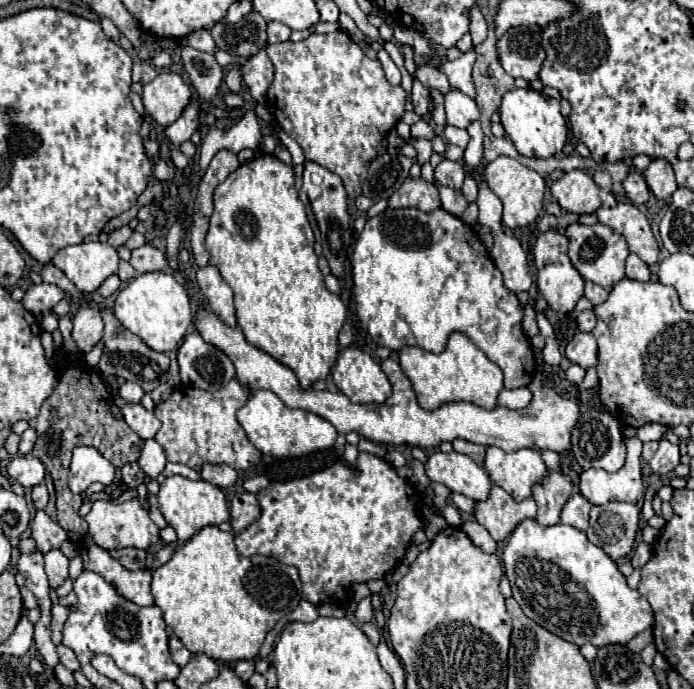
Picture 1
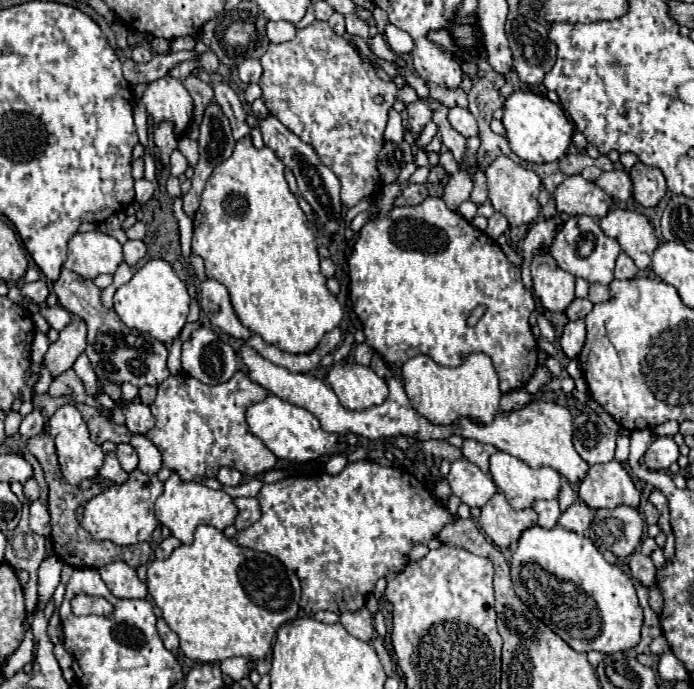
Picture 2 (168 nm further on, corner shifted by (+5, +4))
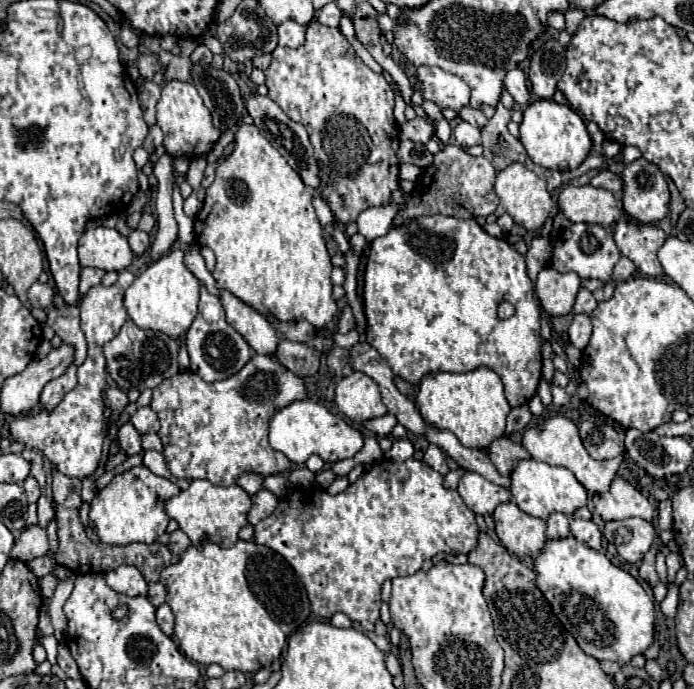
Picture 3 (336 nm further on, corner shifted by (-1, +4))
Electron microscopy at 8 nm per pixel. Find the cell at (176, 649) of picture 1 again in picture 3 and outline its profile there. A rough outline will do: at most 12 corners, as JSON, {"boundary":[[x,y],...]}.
{"boundary":[[168,603],[156,609],[156,623],[166,635],[174,633],[174,615]]}

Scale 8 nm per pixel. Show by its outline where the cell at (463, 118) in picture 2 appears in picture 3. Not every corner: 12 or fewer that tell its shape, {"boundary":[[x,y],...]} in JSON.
{"boundary":[[468,121],[454,127],[454,139],[462,147],[480,145],[480,129]]}

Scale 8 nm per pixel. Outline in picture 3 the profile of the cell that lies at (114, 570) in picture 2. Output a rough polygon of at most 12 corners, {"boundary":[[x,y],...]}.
{"boundary":[[122,565],[106,573],[120,595],[144,597],[148,583],[136,567]]}

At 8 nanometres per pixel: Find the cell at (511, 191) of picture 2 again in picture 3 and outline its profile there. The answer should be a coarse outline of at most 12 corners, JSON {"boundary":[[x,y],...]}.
{"boundary":[[520,163],[496,175],[500,203],[526,231],[554,203],[546,181]]}

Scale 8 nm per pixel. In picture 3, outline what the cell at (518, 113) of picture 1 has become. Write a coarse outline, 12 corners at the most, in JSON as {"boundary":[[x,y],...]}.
{"boundary":[[540,99],[520,141],[536,165],[576,169],[592,149],[584,119]]}

